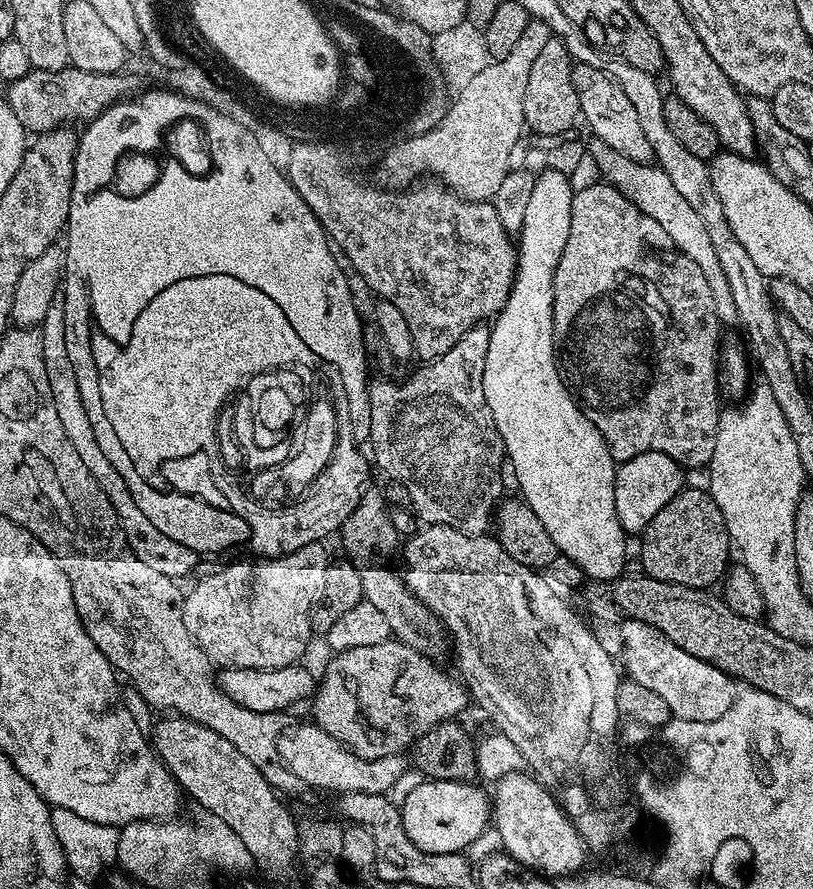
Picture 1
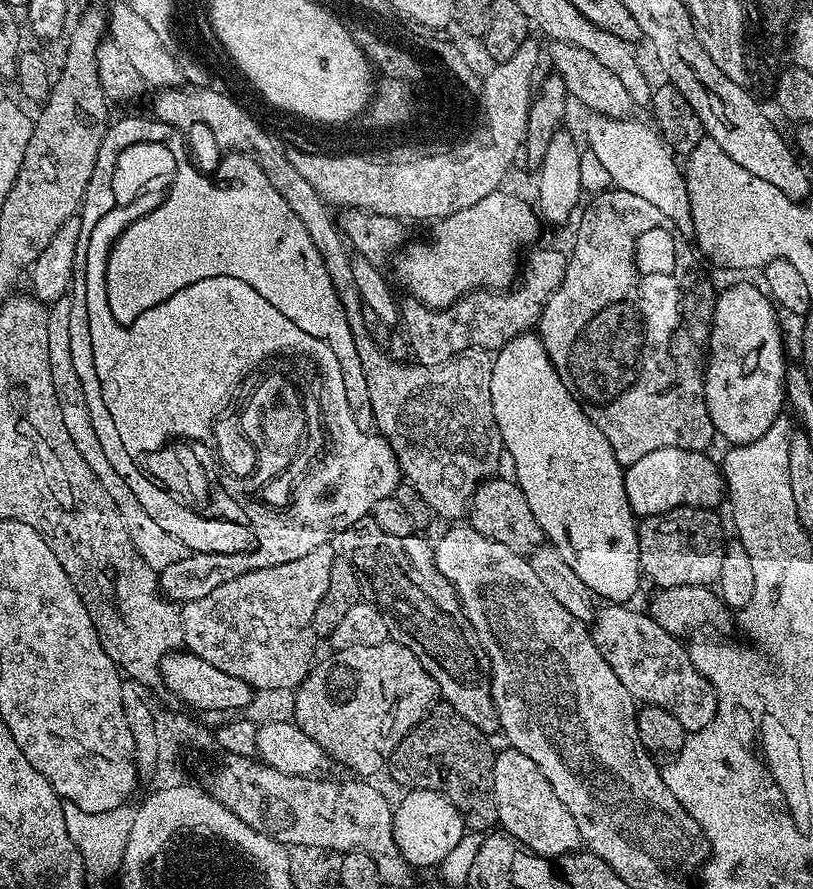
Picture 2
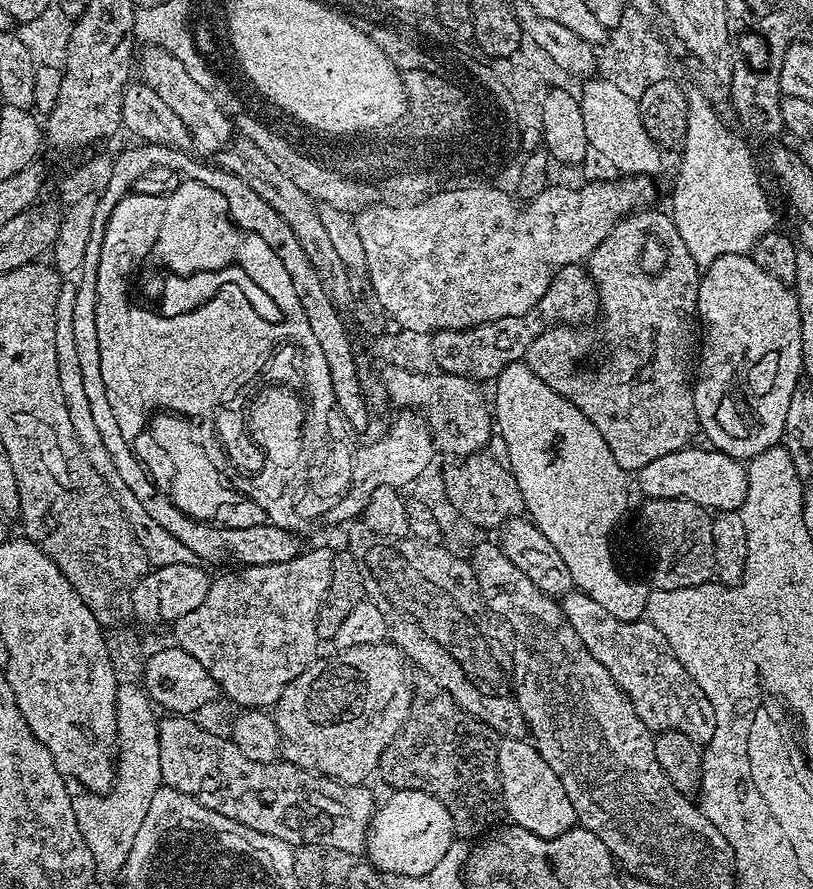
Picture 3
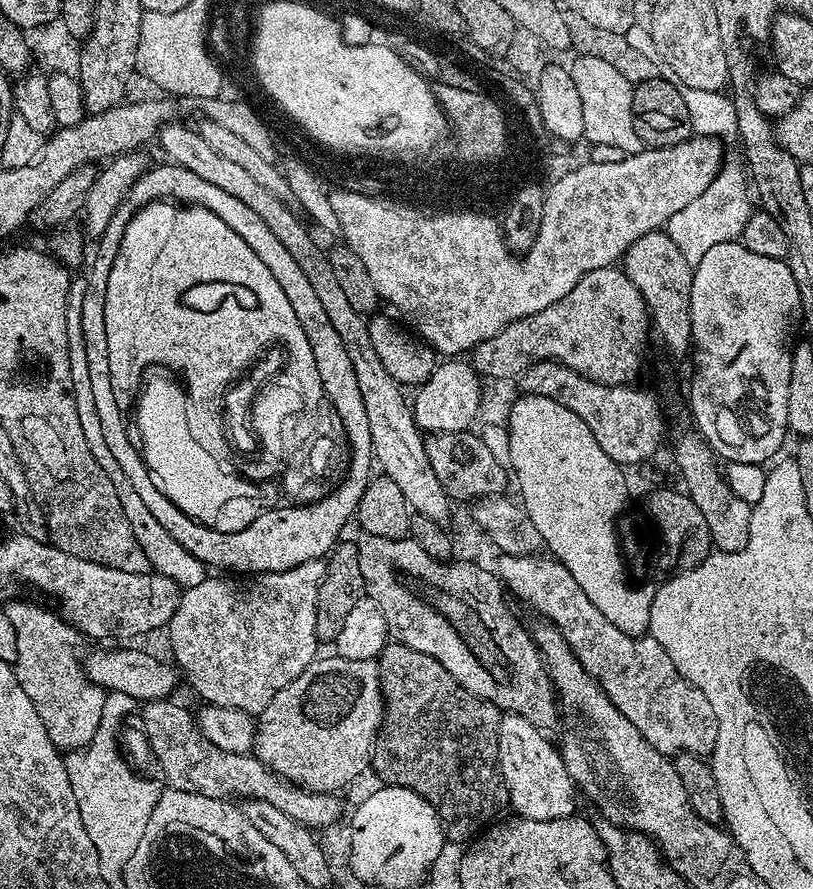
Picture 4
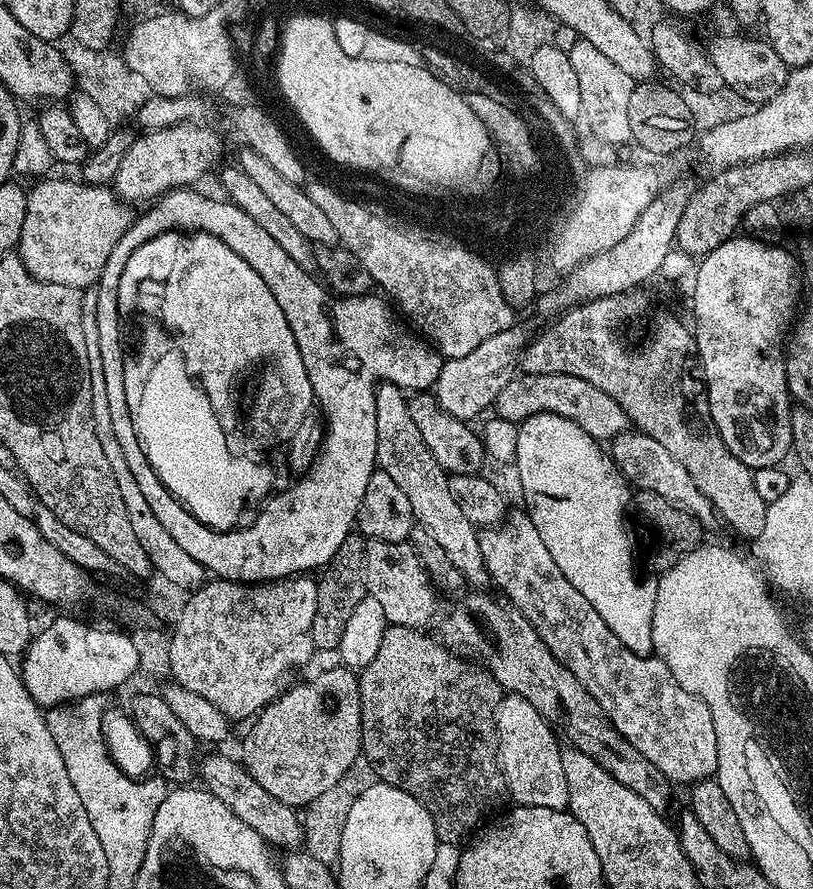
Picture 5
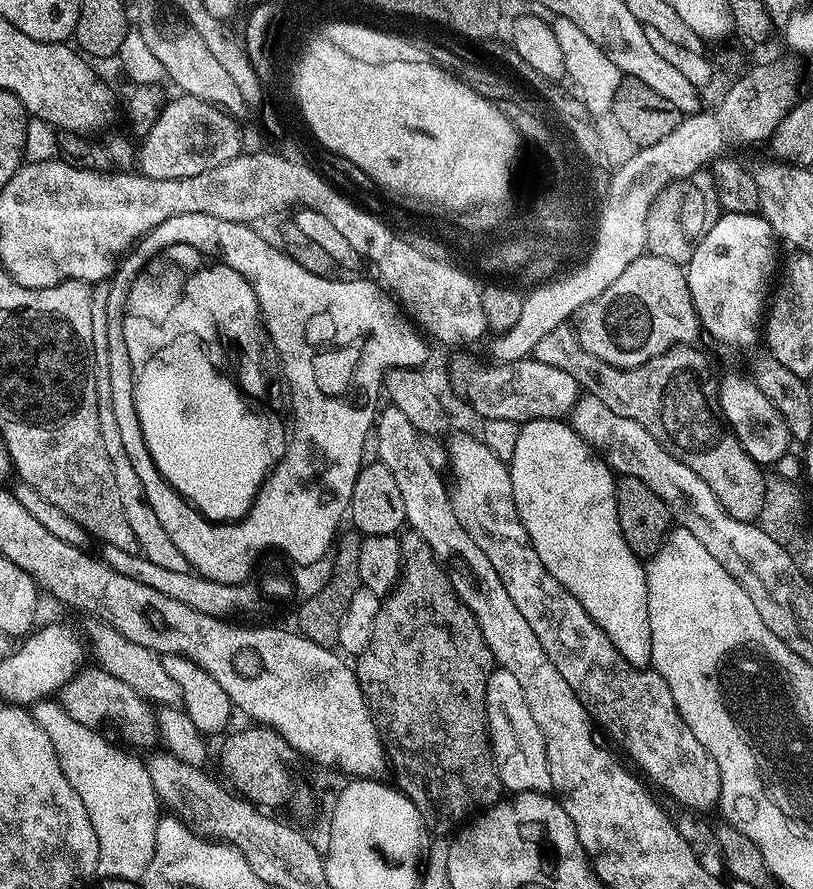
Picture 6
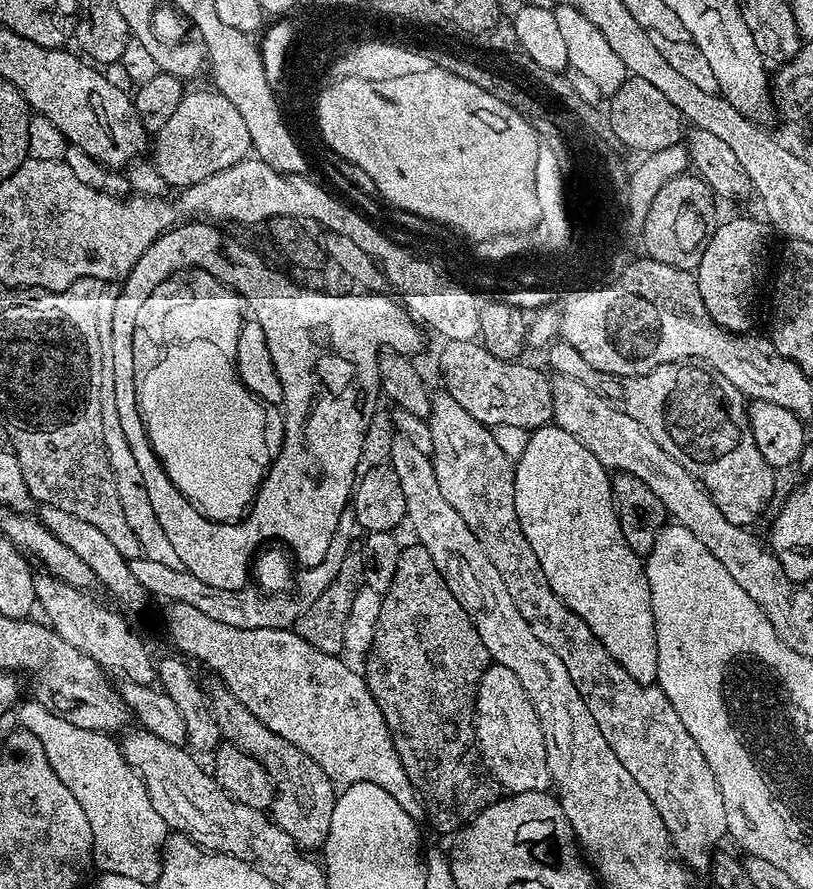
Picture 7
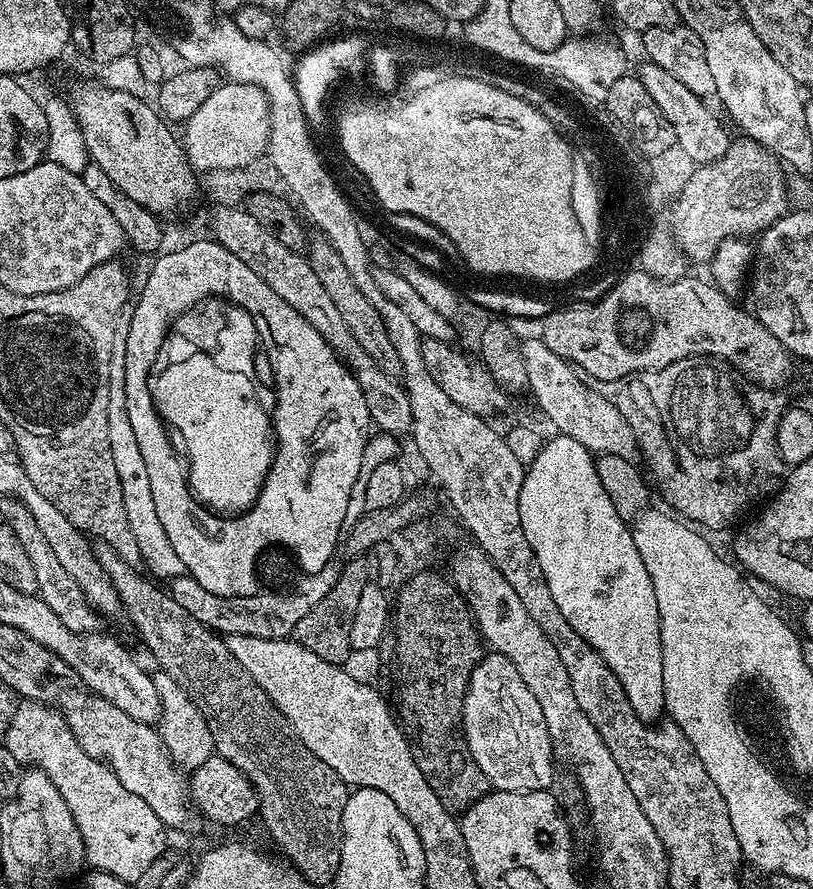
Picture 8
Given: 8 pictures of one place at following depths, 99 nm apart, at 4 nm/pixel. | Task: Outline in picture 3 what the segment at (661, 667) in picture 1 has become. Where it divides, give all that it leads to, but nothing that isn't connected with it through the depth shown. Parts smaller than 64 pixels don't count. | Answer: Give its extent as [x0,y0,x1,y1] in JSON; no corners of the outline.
[562,590,716,746]

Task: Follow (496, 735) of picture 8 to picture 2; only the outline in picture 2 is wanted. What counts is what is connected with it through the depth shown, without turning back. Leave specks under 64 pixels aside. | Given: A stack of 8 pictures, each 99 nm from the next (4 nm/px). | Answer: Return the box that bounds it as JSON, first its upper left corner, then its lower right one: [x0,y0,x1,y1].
[494,746,582,858]

